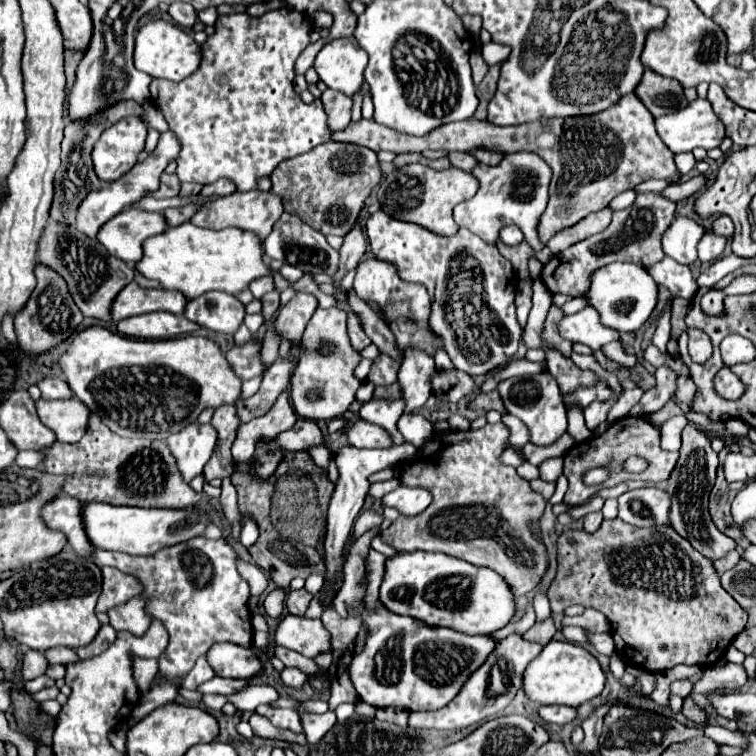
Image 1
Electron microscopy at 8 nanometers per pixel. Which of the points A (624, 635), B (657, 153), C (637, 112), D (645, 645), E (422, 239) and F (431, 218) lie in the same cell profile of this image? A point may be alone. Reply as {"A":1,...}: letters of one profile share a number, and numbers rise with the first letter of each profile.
{"A":1,"B":2,"C":2,"D":1,"E":3,"F":4}

